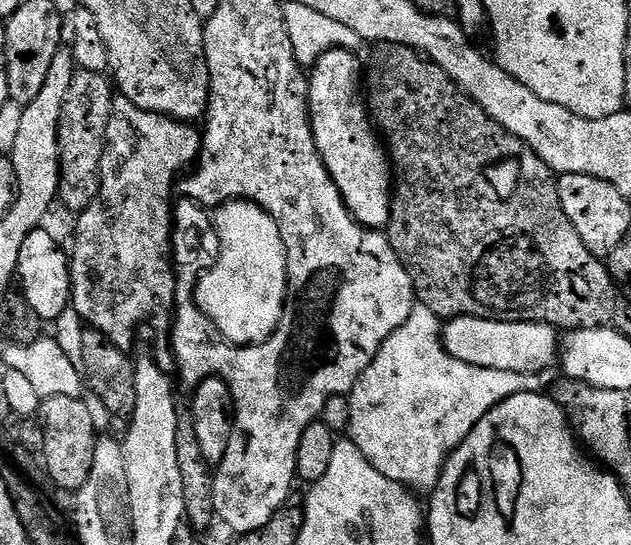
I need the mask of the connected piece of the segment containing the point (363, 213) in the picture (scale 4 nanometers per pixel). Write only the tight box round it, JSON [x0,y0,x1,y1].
[308,50,392,230]

